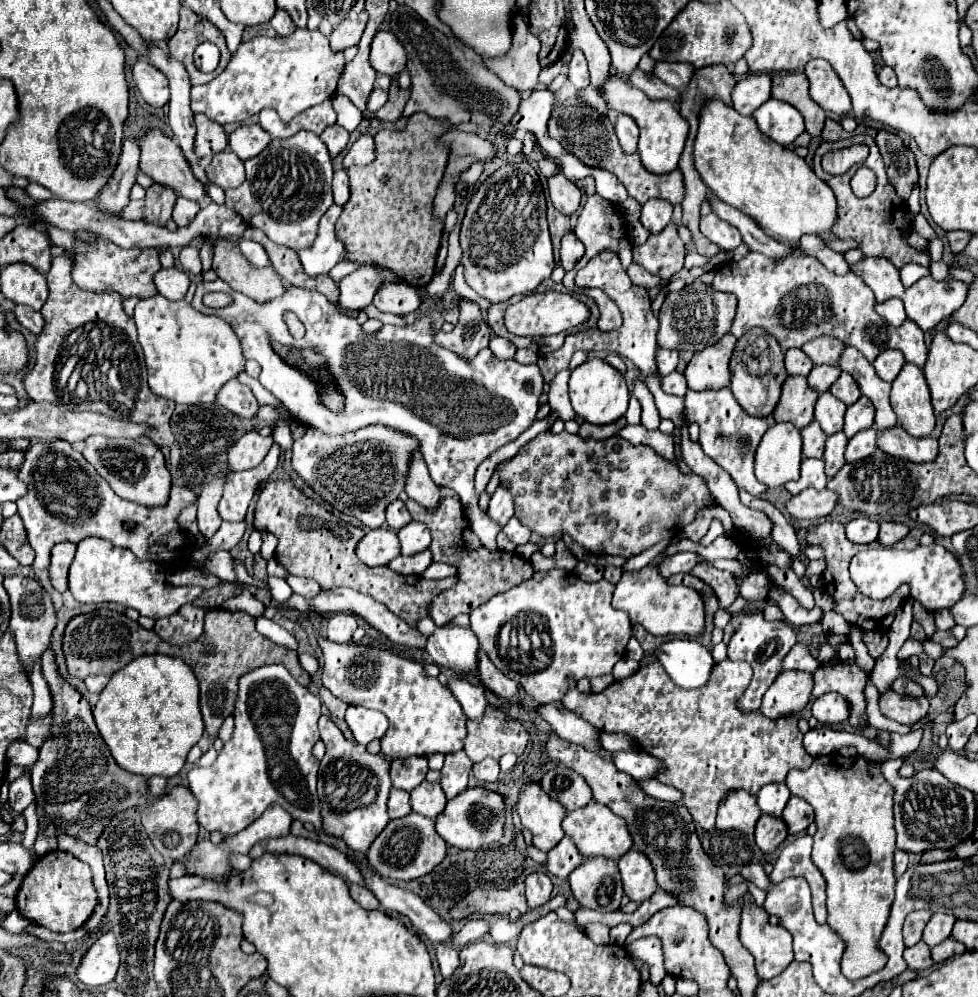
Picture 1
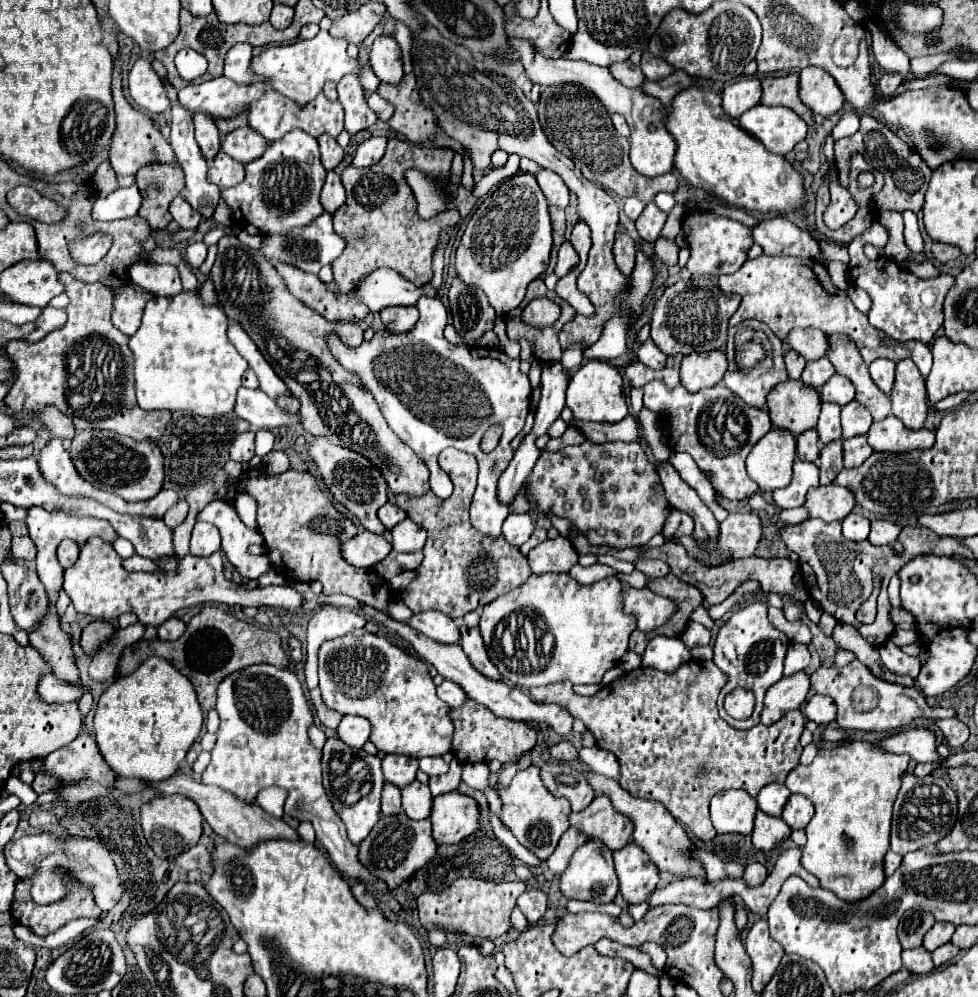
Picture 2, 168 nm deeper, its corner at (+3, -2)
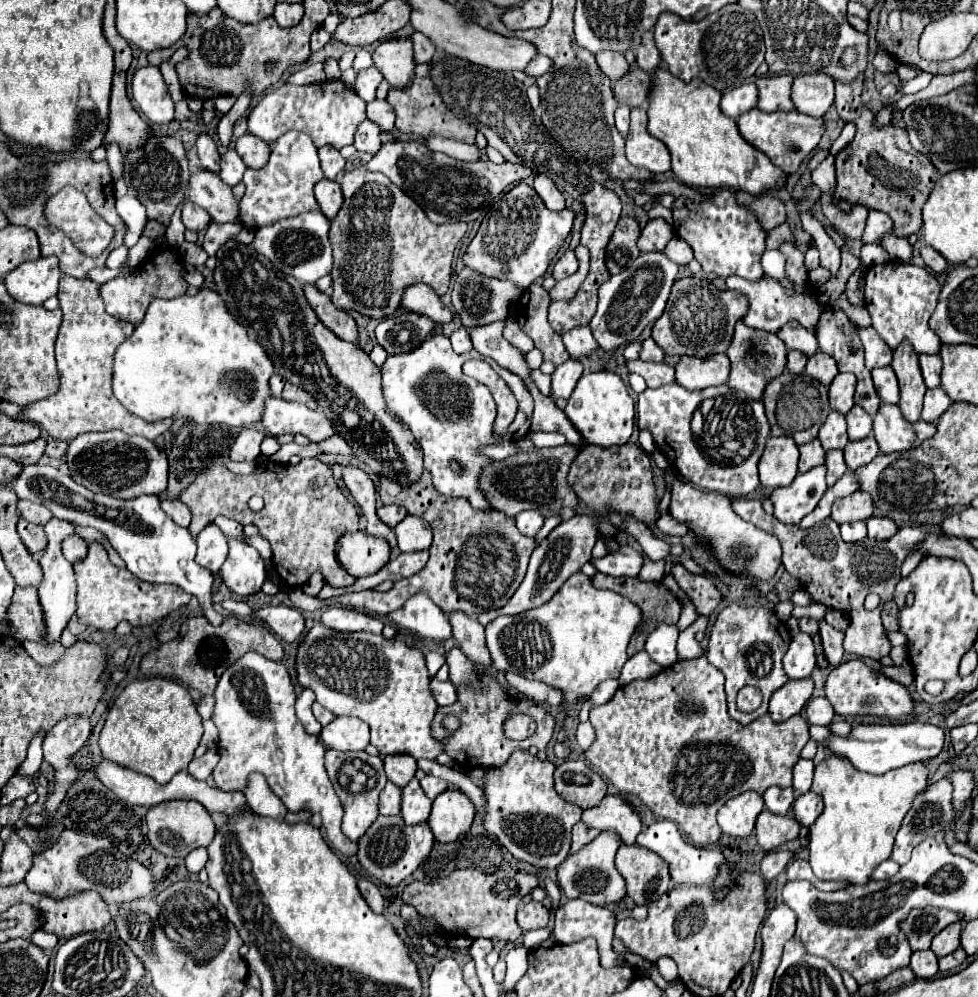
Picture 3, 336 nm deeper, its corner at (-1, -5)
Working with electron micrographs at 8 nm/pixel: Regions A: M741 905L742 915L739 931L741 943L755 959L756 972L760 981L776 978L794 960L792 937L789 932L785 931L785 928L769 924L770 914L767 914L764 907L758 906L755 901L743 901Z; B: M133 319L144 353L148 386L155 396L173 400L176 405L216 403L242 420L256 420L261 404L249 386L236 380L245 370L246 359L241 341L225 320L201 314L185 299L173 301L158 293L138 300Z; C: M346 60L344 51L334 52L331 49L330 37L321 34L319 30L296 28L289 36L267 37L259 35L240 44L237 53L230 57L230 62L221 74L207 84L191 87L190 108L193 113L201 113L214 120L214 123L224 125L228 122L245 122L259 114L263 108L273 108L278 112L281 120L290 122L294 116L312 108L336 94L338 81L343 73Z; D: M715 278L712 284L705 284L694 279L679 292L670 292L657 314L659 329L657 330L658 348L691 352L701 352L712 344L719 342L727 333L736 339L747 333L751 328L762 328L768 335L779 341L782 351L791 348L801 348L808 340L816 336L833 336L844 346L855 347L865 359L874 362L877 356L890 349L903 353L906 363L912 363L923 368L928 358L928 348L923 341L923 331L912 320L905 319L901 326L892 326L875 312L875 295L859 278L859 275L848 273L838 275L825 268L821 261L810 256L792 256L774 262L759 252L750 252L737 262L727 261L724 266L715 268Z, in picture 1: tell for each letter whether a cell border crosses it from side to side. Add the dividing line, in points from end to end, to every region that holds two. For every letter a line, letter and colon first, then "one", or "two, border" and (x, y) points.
A: one
B: two, border (235, 379), (230, 379), (219, 390), (215, 398), (216, 402)
C: one
D: two, border (712, 284), (715, 289), (730, 292), (737, 300), (734, 318), (729, 329), (730, 332)

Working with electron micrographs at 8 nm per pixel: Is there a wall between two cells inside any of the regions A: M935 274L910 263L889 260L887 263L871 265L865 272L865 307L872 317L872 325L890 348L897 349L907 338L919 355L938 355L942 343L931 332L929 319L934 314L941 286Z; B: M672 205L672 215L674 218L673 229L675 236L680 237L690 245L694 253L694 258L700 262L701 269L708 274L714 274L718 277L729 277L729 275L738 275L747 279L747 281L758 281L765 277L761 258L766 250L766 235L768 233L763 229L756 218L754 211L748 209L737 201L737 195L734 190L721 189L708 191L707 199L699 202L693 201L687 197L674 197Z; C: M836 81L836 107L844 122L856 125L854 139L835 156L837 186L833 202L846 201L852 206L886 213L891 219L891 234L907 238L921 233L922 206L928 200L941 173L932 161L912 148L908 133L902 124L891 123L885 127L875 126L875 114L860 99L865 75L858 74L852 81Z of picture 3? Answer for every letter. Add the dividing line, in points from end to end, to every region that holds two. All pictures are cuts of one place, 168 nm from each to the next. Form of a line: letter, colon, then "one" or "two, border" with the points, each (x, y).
A: one
B: one
C: one

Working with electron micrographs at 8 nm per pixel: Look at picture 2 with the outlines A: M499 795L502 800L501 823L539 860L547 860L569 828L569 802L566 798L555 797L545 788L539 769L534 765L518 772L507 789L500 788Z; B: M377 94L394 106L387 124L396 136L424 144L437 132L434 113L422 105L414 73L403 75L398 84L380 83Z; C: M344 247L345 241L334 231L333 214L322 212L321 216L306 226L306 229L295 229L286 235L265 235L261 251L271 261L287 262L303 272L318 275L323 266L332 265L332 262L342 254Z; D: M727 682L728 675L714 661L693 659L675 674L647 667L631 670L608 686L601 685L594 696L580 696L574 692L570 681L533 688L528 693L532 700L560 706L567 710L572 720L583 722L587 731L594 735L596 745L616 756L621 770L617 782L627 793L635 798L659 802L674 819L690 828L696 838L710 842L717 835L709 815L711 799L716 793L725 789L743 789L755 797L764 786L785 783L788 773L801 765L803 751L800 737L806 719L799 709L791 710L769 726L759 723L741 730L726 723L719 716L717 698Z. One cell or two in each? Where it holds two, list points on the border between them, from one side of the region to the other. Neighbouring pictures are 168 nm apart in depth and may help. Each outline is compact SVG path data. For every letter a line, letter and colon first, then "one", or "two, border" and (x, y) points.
A: one
B: one
C: one
D: one

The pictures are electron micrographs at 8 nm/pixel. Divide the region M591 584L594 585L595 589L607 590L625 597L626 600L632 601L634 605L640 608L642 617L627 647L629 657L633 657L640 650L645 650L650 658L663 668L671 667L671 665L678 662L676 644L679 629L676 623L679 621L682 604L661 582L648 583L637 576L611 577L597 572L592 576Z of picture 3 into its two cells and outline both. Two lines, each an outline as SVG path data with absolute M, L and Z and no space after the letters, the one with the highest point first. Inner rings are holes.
M597 572L592 576L591 584L594 585L595 589L607 590L608 592L616 593L618 596L625 597L626 600L632 601L634 605L640 608L642 617L627 647L629 657L633 657L638 651L644 650L647 634L655 629L655 625L659 625L662 622L676 625L679 621L682 604L679 603L675 595L671 591L668 591L661 582L648 583L647 581L642 581L637 576L611 577Z
M662 622L647 634L644 650L650 658L663 668L671 667L678 662L676 644L679 629L676 625Z

